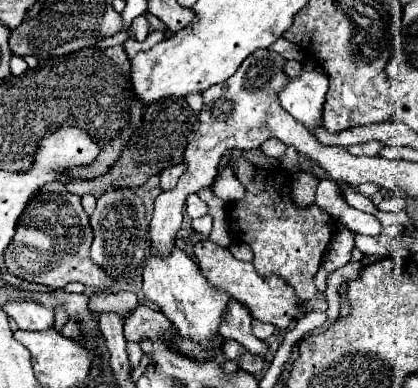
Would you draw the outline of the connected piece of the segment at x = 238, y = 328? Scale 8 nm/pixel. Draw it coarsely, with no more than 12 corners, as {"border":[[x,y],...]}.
{"border":[[228,300],[220,334],[252,354],[266,356],[266,344],[252,334],[252,316]]}

